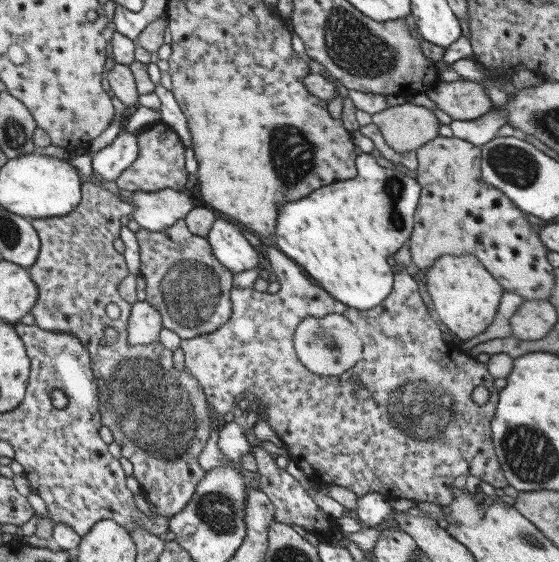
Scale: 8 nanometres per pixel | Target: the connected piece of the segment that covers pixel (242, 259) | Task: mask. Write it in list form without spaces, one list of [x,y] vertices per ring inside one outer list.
[[[218,217],[207,236],[215,257],[233,273],[240,273],[258,267],[260,256],[254,245],[242,235],[239,224]]]

